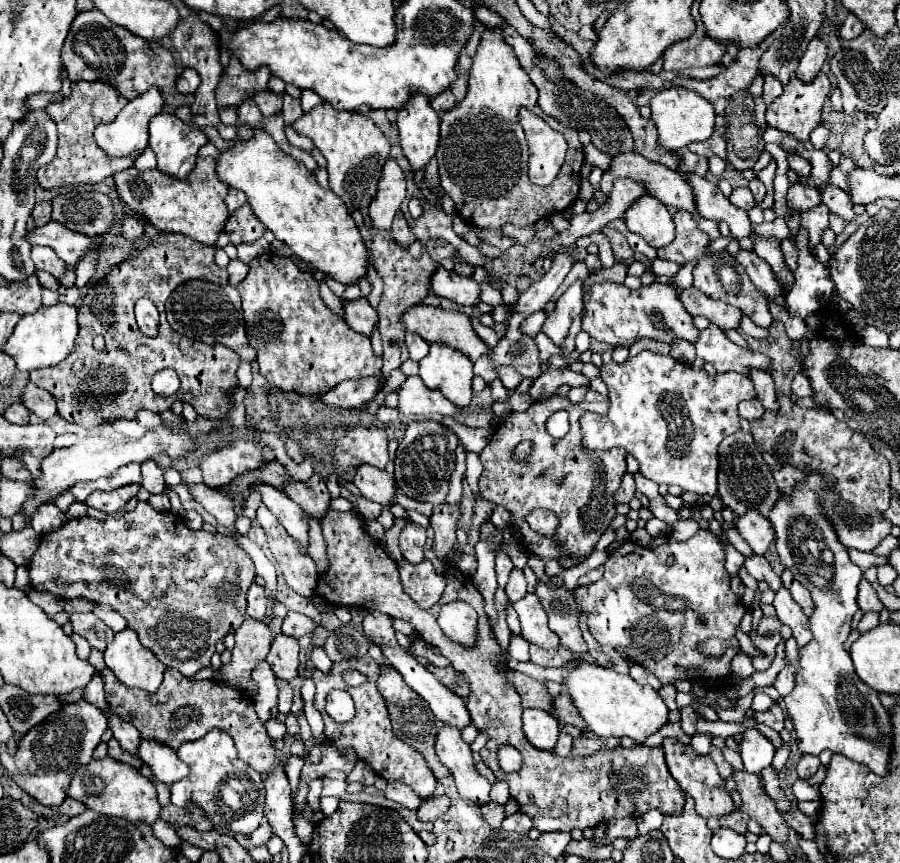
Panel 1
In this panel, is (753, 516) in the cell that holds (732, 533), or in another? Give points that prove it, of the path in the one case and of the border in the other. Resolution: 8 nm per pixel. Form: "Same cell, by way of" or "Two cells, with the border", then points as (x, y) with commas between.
Two cells, with the border (735, 526), (739, 531), (739, 534), (741, 534), (742, 538), (752, 548), (755, 554)

